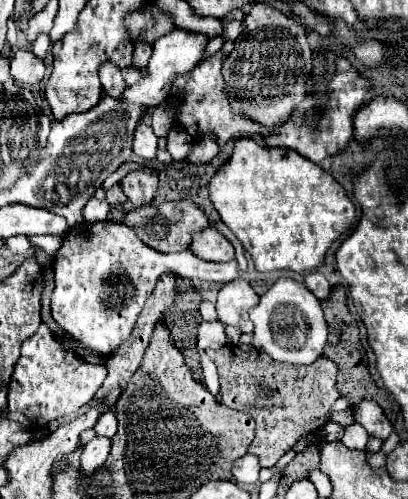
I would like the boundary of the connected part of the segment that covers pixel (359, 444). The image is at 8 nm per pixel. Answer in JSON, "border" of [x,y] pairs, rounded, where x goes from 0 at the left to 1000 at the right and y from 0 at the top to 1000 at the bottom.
{"border":[[[865,848],[846,860],[846,872],[836,876],[841,892],[855,896],[855,900],[880,900],[880,904],[895,904],[895,892],[900,892],[900,880],[904,880],[904,868],[880,852],[880,848]]]}

